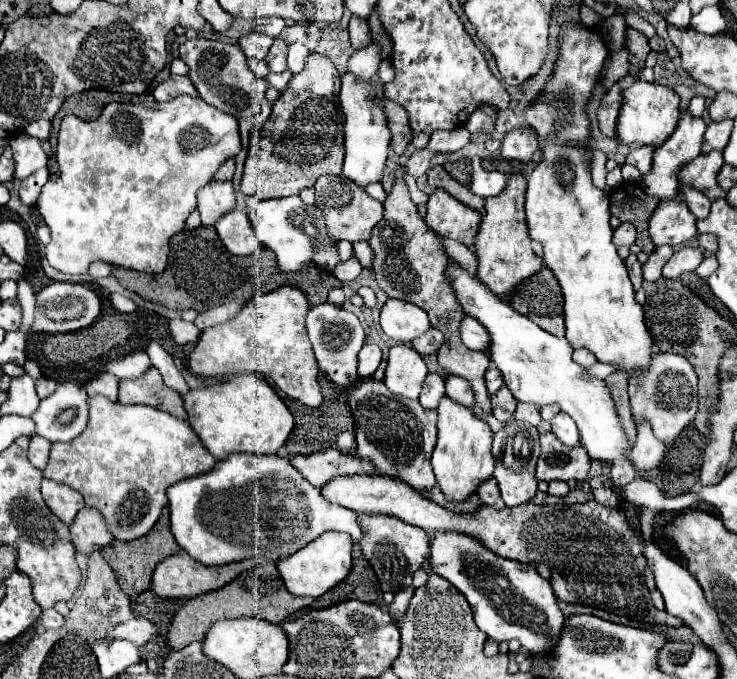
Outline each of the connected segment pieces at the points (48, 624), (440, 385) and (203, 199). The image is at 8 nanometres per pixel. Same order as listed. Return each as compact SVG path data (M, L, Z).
M50 607L50 609L44 609L44 611L42 611L40 621L42 621L42 625L44 625L46 629L58 629L58 627L62 627L64 617L62 617L56 609Z
M428 373L424 389L420 393L420 403L424 405L424 409L436 409L442 397L444 397L444 379L438 373Z
M210 181L198 191L198 211L202 225L214 227L218 217L222 217L222 213L228 213L230 209L236 209L236 195L230 181Z

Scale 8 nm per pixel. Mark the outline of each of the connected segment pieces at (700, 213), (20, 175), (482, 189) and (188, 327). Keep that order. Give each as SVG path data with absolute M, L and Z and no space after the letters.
M682 185L680 189L678 189L678 197L676 197L678 201L684 201L686 205L688 205L688 209L696 215L696 219L704 219L704 217L708 217L708 213L710 213L710 199L704 195L704 193L700 193L700 191L694 191L692 187L688 187L688 185Z
M14 137L10 141L10 147L14 151L14 165L16 165L14 177L16 179L26 179L34 171L46 167L48 163L48 157L40 141L34 137Z
M477 156L473 157L472 160L474 160L474 173L472 173L470 189L476 195L480 195L482 199L490 199L490 197L500 195L508 183L508 177L504 173L498 173L498 171L484 171L480 161L478 161L481 159Z
M172 319L170 321L170 331L172 331L172 339L178 343L178 345L186 345L186 343L196 343L198 337L200 337L200 329L190 323L190 321L184 321L184 319Z

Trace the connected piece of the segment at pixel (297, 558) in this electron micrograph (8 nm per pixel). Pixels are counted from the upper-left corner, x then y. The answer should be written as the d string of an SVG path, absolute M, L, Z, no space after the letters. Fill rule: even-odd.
M328 531L320 537L316 537L308 547L302 547L298 553L280 559L276 563L276 567L290 593L320 597L348 575L348 571L352 567L352 537L346 533Z

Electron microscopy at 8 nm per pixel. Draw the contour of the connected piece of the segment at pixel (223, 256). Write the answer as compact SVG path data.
M198 227L194 231L184 229L182 233L174 235L170 241L168 265L162 273L150 275L150 273L124 269L124 267L114 267L112 275L124 289L138 293L146 301L154 301L168 309L194 307L198 311L204 311L206 307L218 305L234 297L254 297L260 293L270 293L282 285L294 285L302 289L310 305L320 305L326 301L326 295L332 287L342 287L342 283L332 273L326 273L320 267L312 267L312 269L308 267L302 273L280 273L276 269L274 253L264 247L256 255L234 257L232 253L224 249L216 229L208 229L208 227Z

